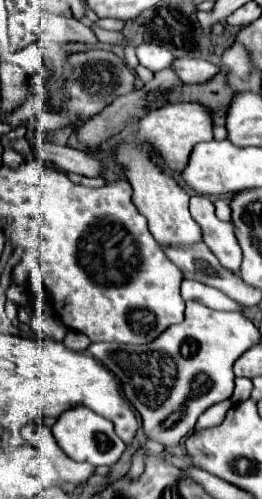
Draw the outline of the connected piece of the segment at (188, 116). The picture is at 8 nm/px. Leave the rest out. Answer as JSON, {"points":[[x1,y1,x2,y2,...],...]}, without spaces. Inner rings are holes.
{"points":[[185,102,185,104,167,104,159,110,149,112,141,120,141,130,139,130,139,140,147,142,157,148,157,152,163,156,167,166,171,170,185,170,189,162,189,154,195,144,203,140,213,140,213,120,209,120,209,112,201,108,201,104]]}

